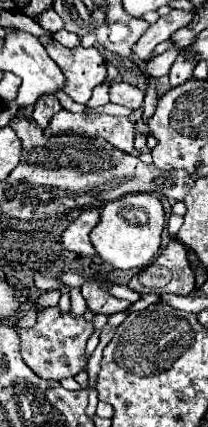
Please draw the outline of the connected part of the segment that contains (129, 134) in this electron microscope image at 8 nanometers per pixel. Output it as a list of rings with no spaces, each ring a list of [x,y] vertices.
[[[60,110],[50,122],[50,134],[84,134],[104,138],[122,152],[134,150],[134,124],[128,118],[108,114],[72,114]]]

